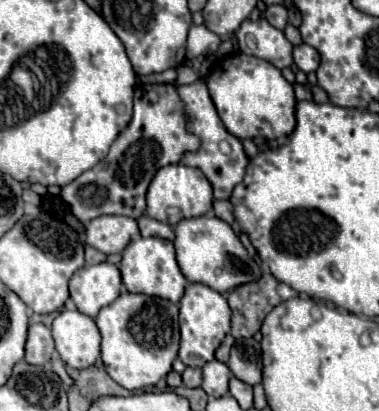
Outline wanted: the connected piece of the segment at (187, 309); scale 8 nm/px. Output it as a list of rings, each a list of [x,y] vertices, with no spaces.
[[[188,284],[180,300],[180,360],[192,368],[202,368],[206,362],[214,360],[216,348],[230,332],[230,316],[230,306],[220,292],[206,284]]]

